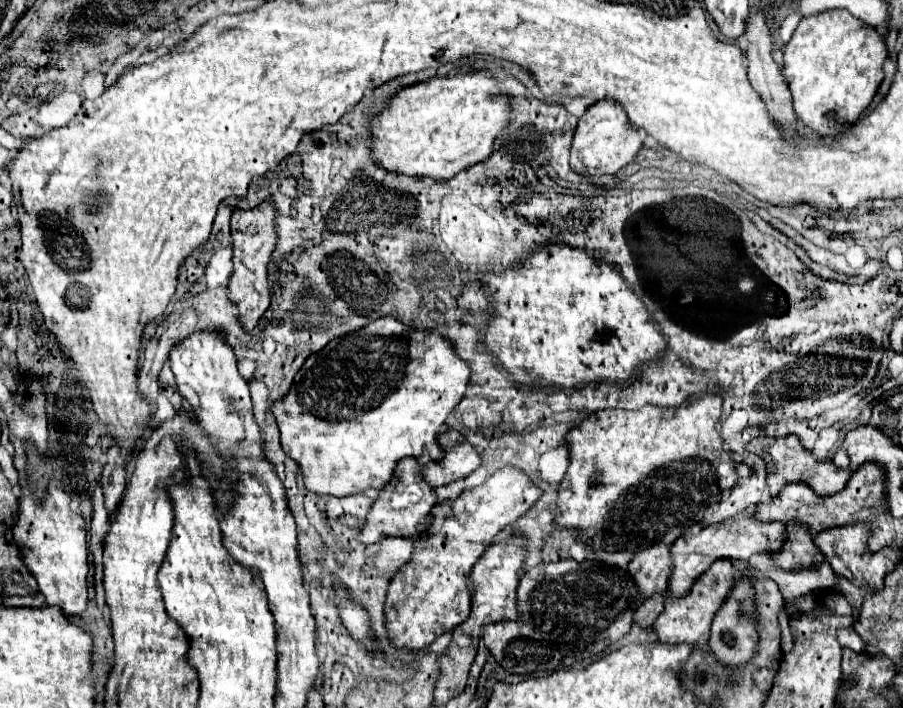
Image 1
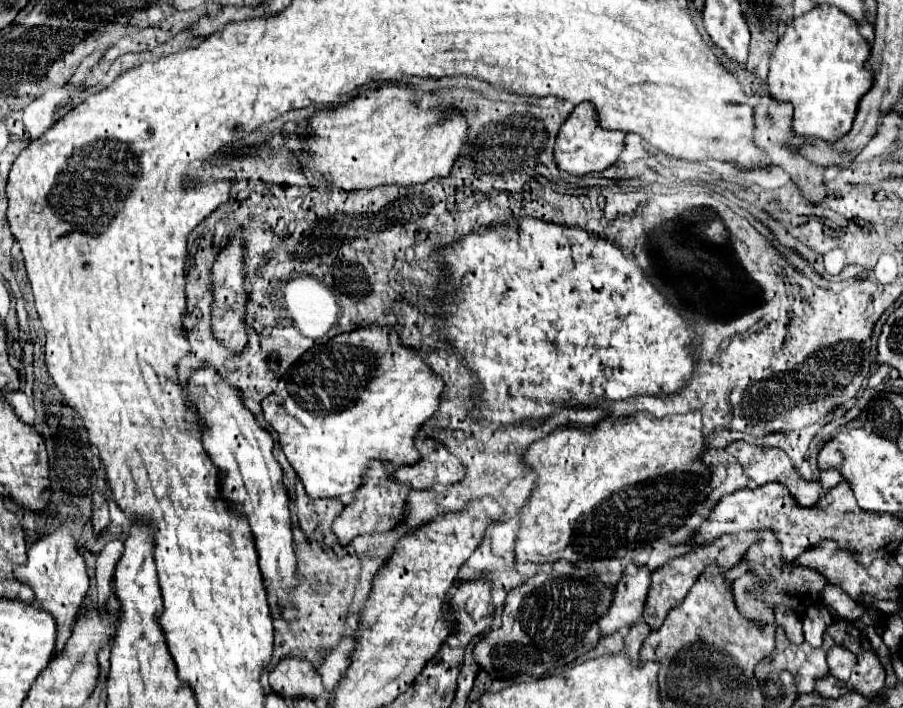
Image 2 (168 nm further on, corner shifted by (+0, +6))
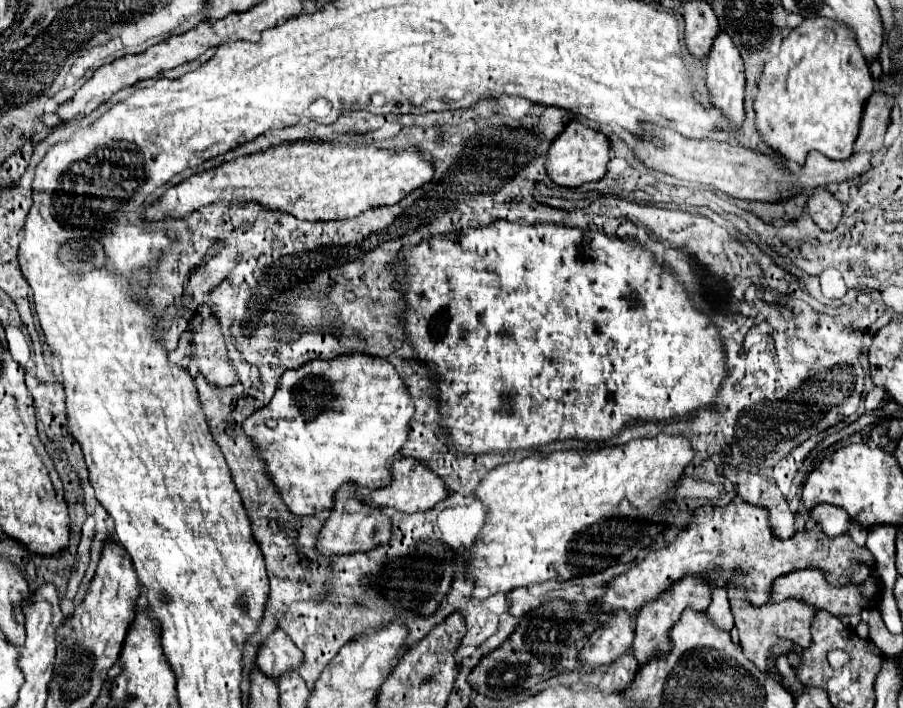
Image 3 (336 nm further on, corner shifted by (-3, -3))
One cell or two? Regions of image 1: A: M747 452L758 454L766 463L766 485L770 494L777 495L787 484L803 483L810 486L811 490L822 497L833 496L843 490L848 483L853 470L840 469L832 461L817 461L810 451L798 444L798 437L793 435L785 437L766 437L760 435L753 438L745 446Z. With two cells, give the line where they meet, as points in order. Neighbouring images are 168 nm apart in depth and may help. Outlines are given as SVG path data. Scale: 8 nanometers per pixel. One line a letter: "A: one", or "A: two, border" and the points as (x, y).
A: one

